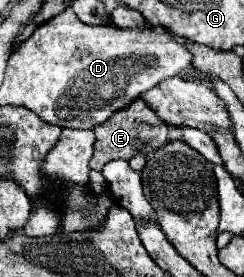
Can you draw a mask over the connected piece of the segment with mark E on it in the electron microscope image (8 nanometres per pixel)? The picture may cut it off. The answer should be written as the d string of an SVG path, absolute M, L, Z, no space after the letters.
M136 99L132 105L124 107L122 111L114 111L108 117L108 121L100 123L100 127L94 127L96 143L94 143L94 155L90 159L90 169L102 171L104 163L110 163L110 161L116 161L116 159L130 161L134 155L152 153L154 149L162 147L168 141L168 125L164 125L164 123L146 125L138 117L156 117L156 113L152 109L148 109L148 105L142 99Z

